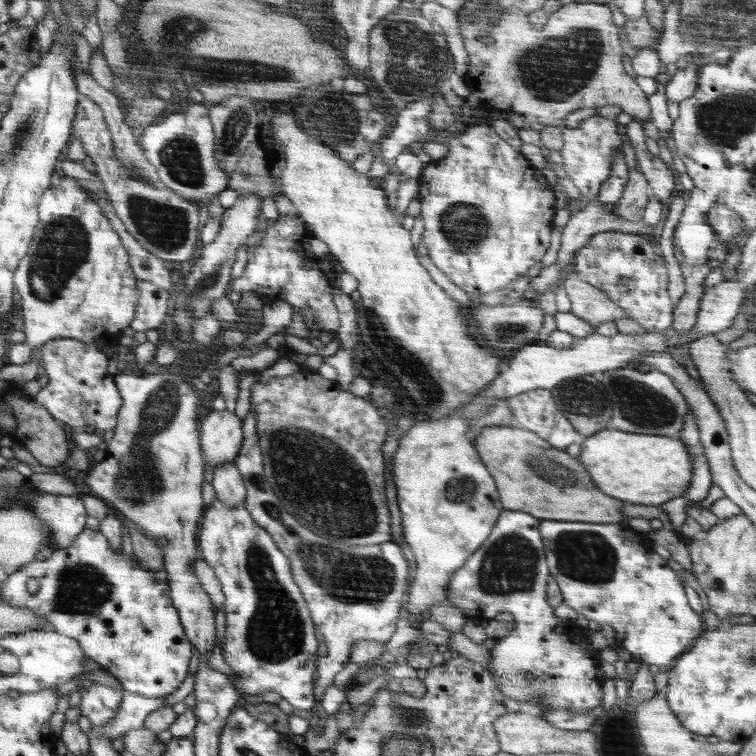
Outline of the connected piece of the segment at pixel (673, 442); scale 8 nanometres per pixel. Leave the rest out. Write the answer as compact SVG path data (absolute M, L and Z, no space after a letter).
M609 427L585 437L580 447L578 460L587 468L597 488L607 496L656 506L682 497L692 488L694 455L677 436L633 433Z

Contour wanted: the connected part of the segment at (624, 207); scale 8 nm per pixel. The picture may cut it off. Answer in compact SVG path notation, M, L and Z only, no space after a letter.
M631 168L624 192L617 200L618 205L614 206L614 214L616 214L617 218L626 221L642 221L649 191L648 180L642 174L642 170L640 168Z

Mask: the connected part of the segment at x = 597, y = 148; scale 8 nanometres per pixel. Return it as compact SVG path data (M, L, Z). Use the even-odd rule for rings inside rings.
M595 114L582 122L578 128L563 129L561 156L563 168L572 184L578 188L581 198L590 200L599 194L603 183L610 178L616 150L622 150L624 139L618 133L618 121Z

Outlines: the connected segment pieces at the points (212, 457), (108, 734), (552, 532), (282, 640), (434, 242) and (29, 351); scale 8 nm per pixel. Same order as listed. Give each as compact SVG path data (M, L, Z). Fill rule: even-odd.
M213 410L202 419L200 444L203 445L204 462L213 470L226 464L226 462L235 462L236 456L239 456L239 451L242 450L243 442L243 421L236 416L235 412Z
M123 690L123 701L119 711L107 724L101 727L101 736L108 740L116 740L126 732L143 728L146 716L154 710L166 706L164 698L145 698Z
M540 519L540 532L546 545L550 579L558 583L563 603L589 621L594 620L602 626L610 624L616 632L615 637L620 646L626 648L635 660L669 668L670 662L676 660L696 636L700 636L702 622L686 598L687 590L684 590L676 572L668 568L666 559L654 552L655 544L648 534L634 532L628 524L546 519Z
M214 500L214 502L208 506L207 512L204 512L203 524L200 526L199 545L200 551L202 551L202 559L214 570L222 586L222 592L225 595L223 608L226 614L227 628L225 642L222 646L222 657L225 663L234 670L234 678L232 679L228 676L228 679L232 680L233 686L240 690L243 703L245 699L246 703L254 701L254 697L260 700L262 693L272 691L281 695L282 699L286 700L293 708L310 711L312 706L314 706L314 696L312 696L312 672L314 672L314 668L316 668L316 660L314 660L314 658L316 658L318 640L316 640L316 634L314 634L316 630L314 630L314 621L311 619L310 609L306 608L306 601L304 600L303 593L300 592L299 585L294 582L288 557L282 554L282 551L276 546L270 534L252 518L244 502L242 502L240 506L234 506L234 508L230 506L230 508L228 508L228 506L224 506L220 500Z
M486 117L478 121L473 121L467 125L464 132L454 134L447 138L449 142L449 150L446 157L434 160L432 159L428 164L424 165L421 175L419 176L418 184L420 188L417 198L422 205L422 213L420 217L424 221L424 234L422 234L421 243L428 249L428 255L432 262L442 271L458 288L462 289L470 299L476 301L478 298L486 293L500 290L504 286L508 286L510 282L522 278L536 262L542 260L546 248L550 246L550 238L552 238L552 218L554 218L554 194L546 184L546 176L542 170L532 168L522 155L518 154L514 147L506 144L490 126L486 126Z
M66 176L61 178L58 187L52 187L52 191L48 191L48 195L40 203L40 226L35 229L34 239L28 248L27 258L19 267L19 271L15 275L15 283L17 284L17 291L22 296L21 309L24 315L23 332L26 335L23 343L12 344L8 353L8 359L11 364L22 365L28 364L32 360L34 350L39 350L44 345L55 339L75 339L84 341L87 344L102 346L120 346L120 336L124 336L124 332L128 332L128 328L132 328L132 320L136 314L136 306L138 306L138 298L140 298L141 291L137 288L137 279L133 274L132 268L129 266L129 255L126 248L120 241L120 236L112 229L112 222L104 216L104 208L100 206L100 202L96 202L96 195L80 185L80 181L74 176Z

